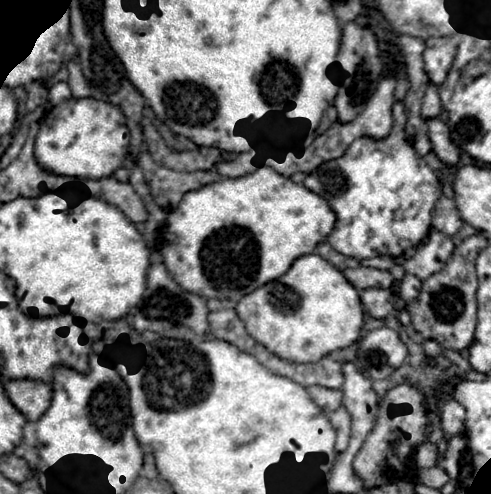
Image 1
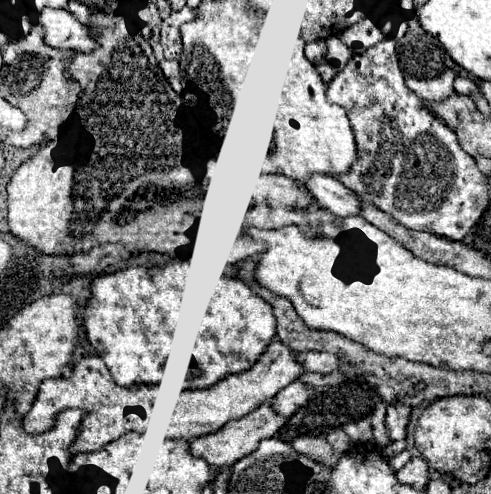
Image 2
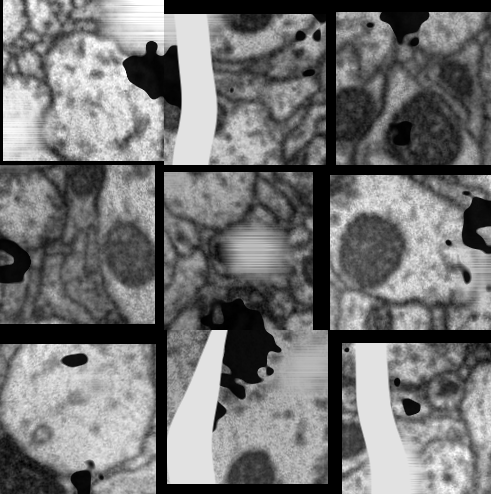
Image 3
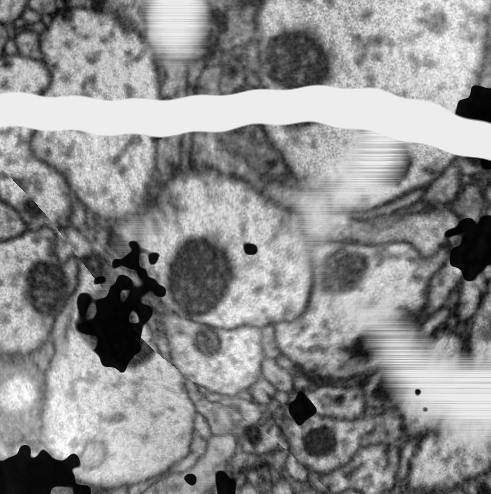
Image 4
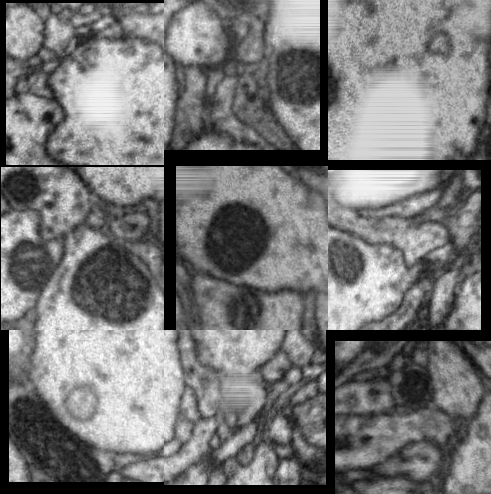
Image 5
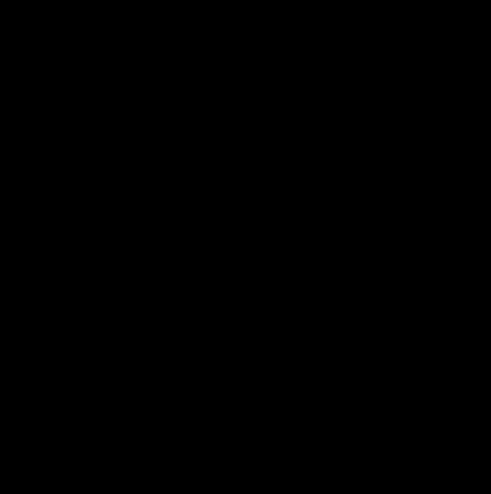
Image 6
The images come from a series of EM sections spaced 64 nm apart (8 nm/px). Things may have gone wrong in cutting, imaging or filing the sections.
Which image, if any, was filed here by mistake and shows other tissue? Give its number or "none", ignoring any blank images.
2

